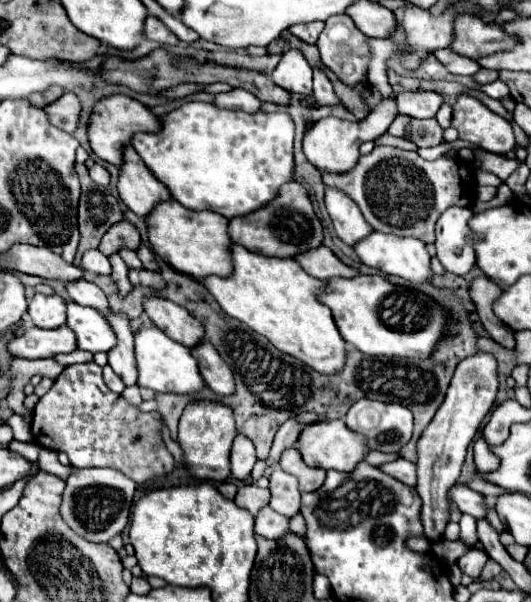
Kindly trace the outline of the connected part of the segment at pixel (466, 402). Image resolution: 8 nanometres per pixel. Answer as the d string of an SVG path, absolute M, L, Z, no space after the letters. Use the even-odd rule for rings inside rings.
M475 353L459 363L451 385L447 389L447 397L439 411L435 413L433 421L427 425L423 435L419 437L419 461L417 461L417 493L423 501L421 509L421 523L425 537L429 541L443 539L445 527L451 521L451 503L449 503L449 489L457 483L461 473L461 465L465 461L467 445L477 435L477 429L483 417L495 403L497 395L497 361L489 353Z

